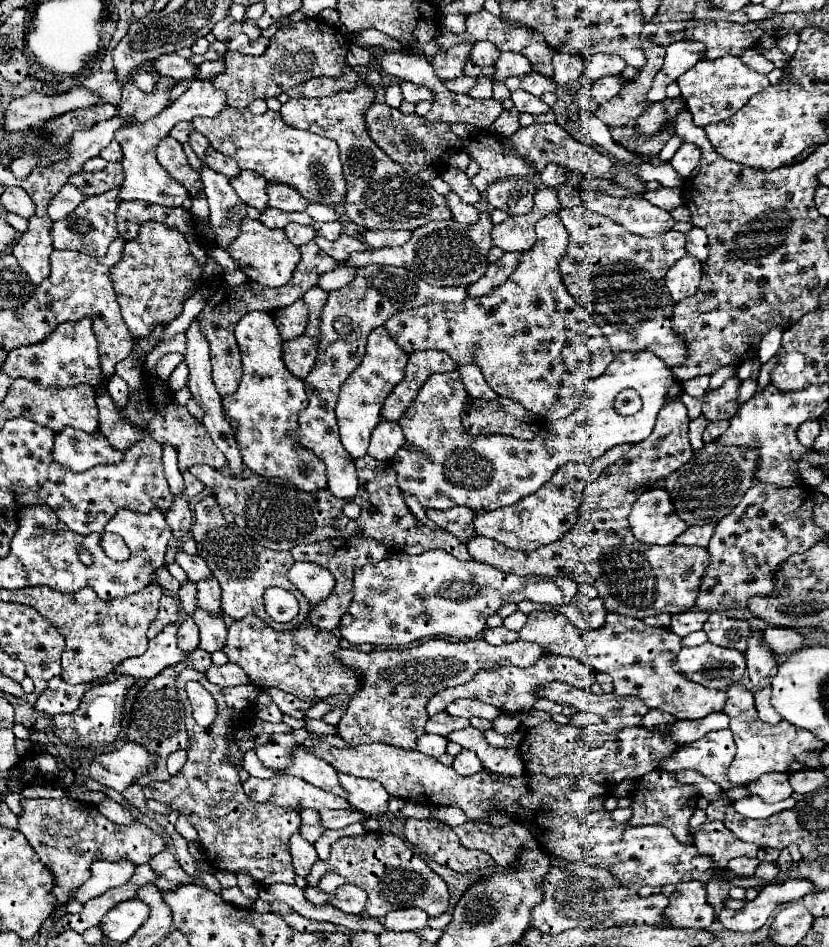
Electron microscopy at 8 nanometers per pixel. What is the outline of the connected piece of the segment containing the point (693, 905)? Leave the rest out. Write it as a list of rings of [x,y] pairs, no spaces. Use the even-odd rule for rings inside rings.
[[[683,882],[669,896],[667,926],[703,930],[713,922],[713,908],[707,904],[701,882]]]

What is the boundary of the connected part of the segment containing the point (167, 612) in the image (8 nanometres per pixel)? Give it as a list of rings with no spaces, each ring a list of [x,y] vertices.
[[[163,594],[161,598],[161,606],[159,606],[159,614],[155,618],[155,622],[151,624],[147,636],[157,636],[165,624],[171,624],[171,622],[177,622],[179,618],[179,598],[177,596],[171,596],[171,594]]]

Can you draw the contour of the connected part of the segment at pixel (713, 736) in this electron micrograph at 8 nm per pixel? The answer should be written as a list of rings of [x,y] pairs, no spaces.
[[[729,728],[725,730],[715,730],[709,732],[707,736],[695,740],[695,742],[687,742],[687,744],[679,744],[675,752],[671,752],[671,756],[665,756],[659,762],[661,770],[667,772],[679,772],[679,770],[695,770],[699,774],[703,774],[705,778],[709,778],[711,782],[719,784],[725,792],[725,796],[747,796],[747,788],[745,786],[733,786],[727,780],[727,768],[731,766],[731,760],[735,758],[735,742],[733,742],[733,734]]]

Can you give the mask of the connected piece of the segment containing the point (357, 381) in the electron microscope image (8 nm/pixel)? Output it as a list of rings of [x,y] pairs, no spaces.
[[[385,326],[375,328],[369,334],[367,352],[365,352],[361,364],[355,368],[355,372],[341,386],[339,400],[337,400],[337,406],[335,406],[341,442],[343,442],[345,450],[355,460],[367,454],[371,432],[381,420],[379,412],[383,408],[383,400],[391,394],[395,384],[399,384],[399,380],[403,380],[405,368],[407,368],[407,352],[403,352],[403,348],[399,348],[399,344],[395,344],[395,340],[391,340],[391,336],[387,336]]]

